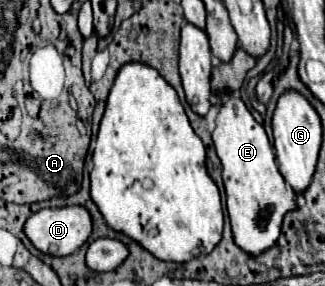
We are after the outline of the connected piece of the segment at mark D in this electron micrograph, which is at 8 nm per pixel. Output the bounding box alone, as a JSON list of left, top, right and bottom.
[23,206,91,256]

